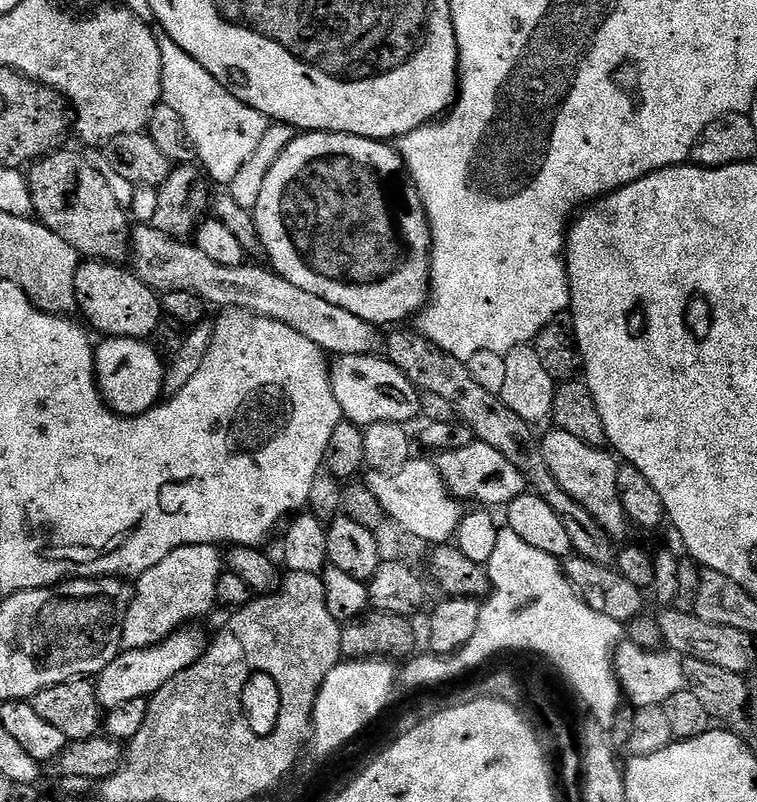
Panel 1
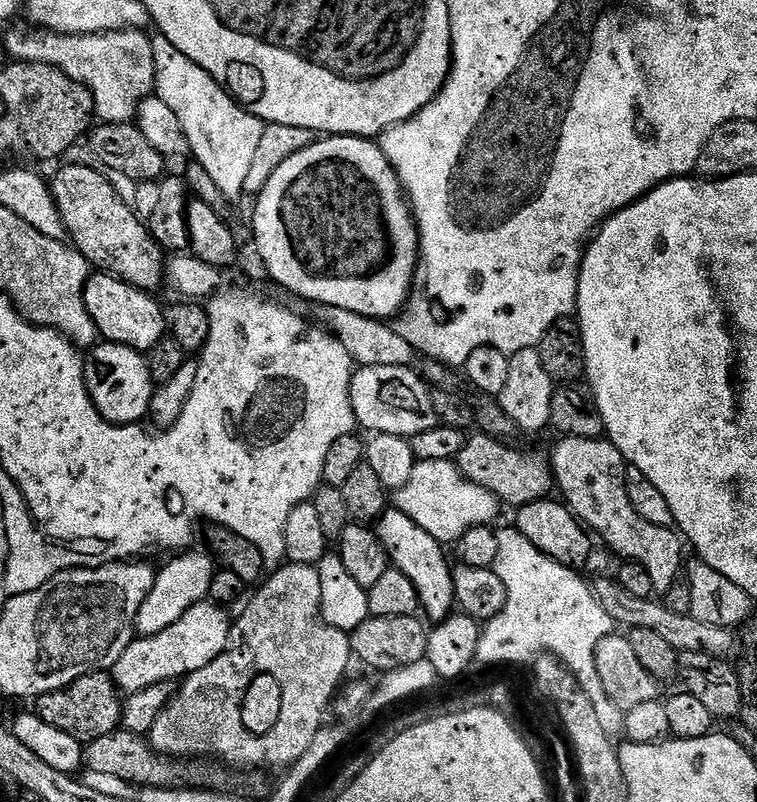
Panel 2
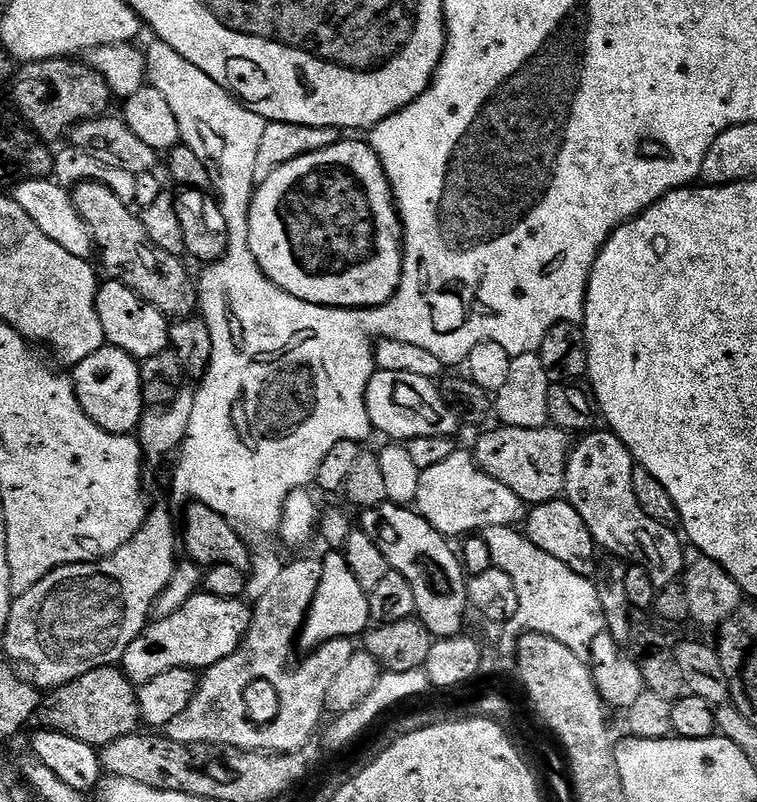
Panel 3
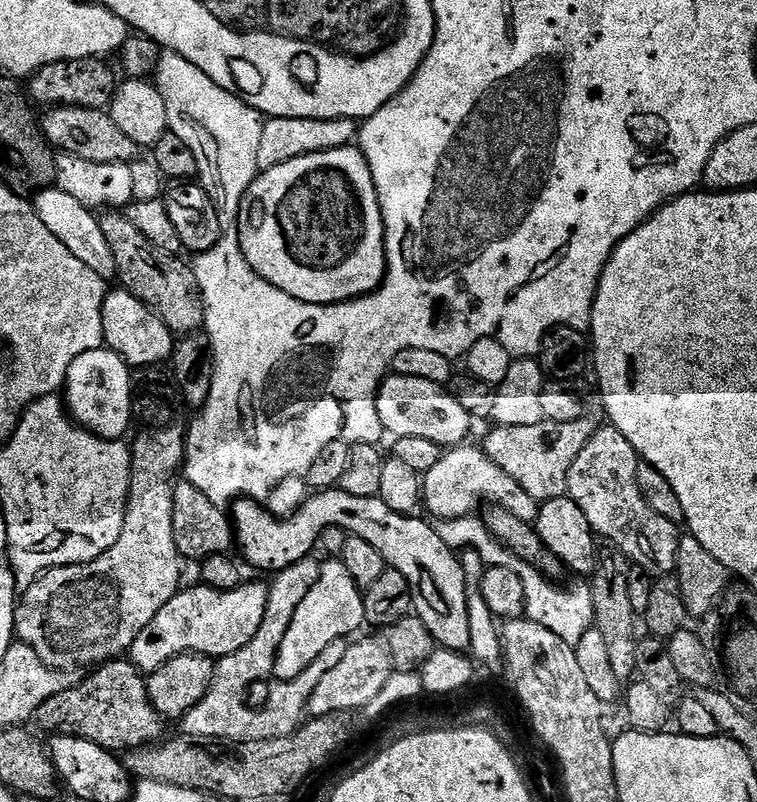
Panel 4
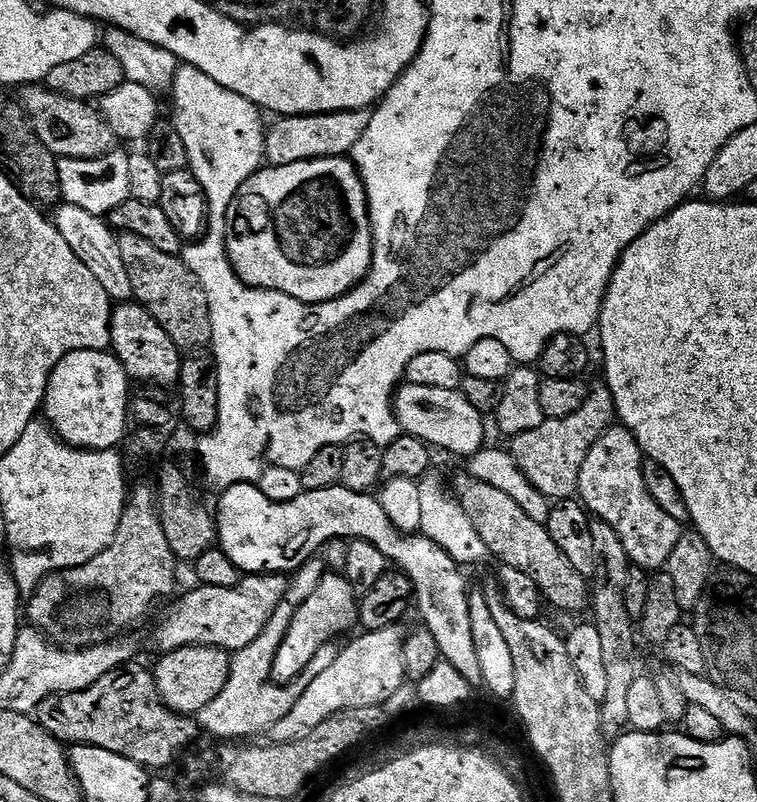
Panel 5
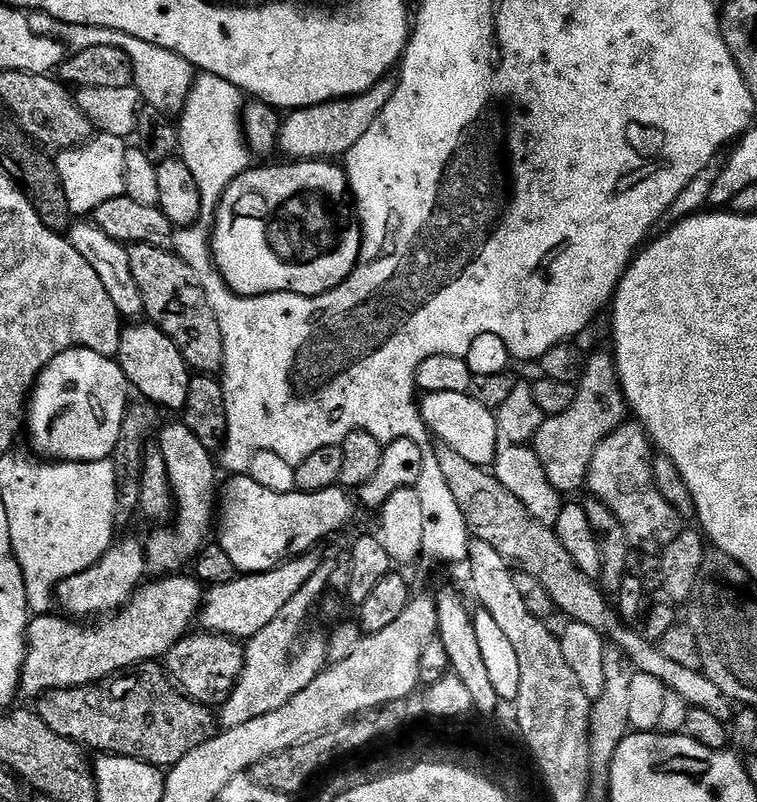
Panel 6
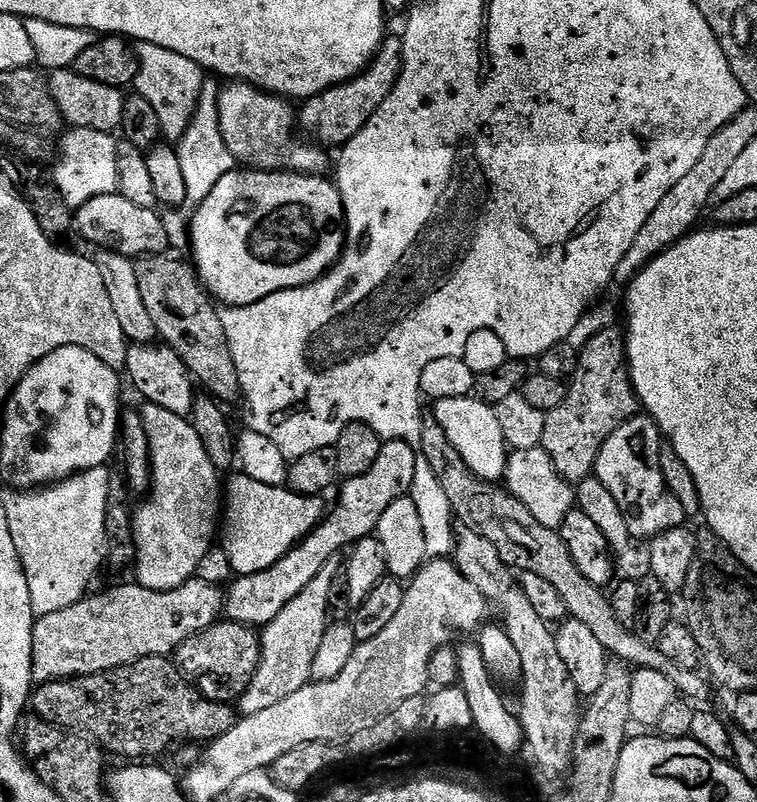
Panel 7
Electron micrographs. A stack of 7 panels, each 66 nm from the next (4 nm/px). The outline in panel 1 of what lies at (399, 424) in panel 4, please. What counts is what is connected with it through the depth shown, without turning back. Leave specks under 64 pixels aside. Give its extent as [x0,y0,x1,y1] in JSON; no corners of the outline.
[330,354,421,426]

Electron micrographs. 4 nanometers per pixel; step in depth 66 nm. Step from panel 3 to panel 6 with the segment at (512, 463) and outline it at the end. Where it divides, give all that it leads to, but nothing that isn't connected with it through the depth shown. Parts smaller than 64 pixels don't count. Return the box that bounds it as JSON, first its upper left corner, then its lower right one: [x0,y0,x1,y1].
[530,352,629,494]

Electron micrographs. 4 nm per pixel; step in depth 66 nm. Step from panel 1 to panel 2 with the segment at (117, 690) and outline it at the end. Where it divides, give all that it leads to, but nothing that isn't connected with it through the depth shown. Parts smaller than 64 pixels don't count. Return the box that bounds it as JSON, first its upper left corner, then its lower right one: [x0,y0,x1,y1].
[110,602,234,694]

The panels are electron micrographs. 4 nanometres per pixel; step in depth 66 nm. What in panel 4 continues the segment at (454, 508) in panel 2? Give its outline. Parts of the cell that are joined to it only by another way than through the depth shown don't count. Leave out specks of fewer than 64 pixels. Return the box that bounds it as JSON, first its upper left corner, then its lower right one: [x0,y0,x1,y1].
[422,446,540,521]

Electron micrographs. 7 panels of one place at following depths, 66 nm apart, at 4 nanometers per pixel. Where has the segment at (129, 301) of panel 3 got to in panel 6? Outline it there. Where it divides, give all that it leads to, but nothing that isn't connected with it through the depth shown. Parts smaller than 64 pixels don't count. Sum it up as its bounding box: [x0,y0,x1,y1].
[115,322,193,414]

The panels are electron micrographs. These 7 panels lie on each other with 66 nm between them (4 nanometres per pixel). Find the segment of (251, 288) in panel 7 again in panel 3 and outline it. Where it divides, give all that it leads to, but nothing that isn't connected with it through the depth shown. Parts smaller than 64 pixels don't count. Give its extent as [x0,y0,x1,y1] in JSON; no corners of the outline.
[248,139,404,308]

